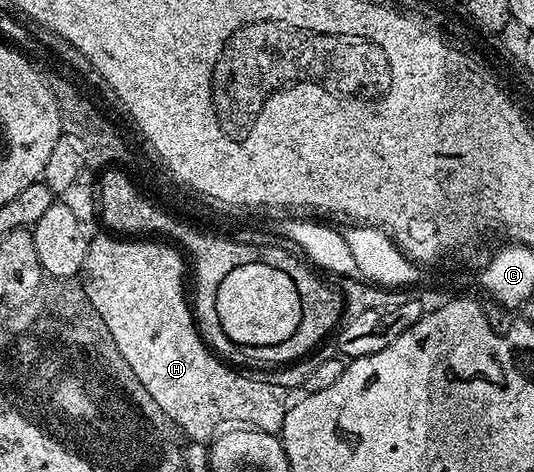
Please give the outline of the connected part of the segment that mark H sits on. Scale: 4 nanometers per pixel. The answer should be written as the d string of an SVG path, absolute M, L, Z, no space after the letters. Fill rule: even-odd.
M99 234L88 245L82 285L139 381L162 409L182 426L189 441L211 441L225 426L279 433L290 407L287 390L272 380L251 380L243 376L248 374L229 366L201 340L186 288L184 292L184 262L186 264L185 257L171 243L156 238L117 238L112 234Z

